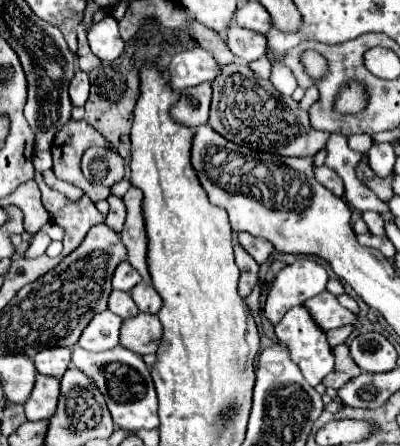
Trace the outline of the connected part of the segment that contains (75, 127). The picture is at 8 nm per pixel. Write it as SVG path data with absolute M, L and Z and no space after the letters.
M71 120L67 126L63 126L63 130L55 138L55 156L57 158L53 158L53 172L59 180L65 180L65 182L81 188L83 192L87 192L87 196L93 202L99 202L99 200L105 200L111 192L95 190L95 186L85 180L85 176L81 174L81 168L79 168L83 152L91 146L109 146L109 144L85 120L81 120L81 122Z

